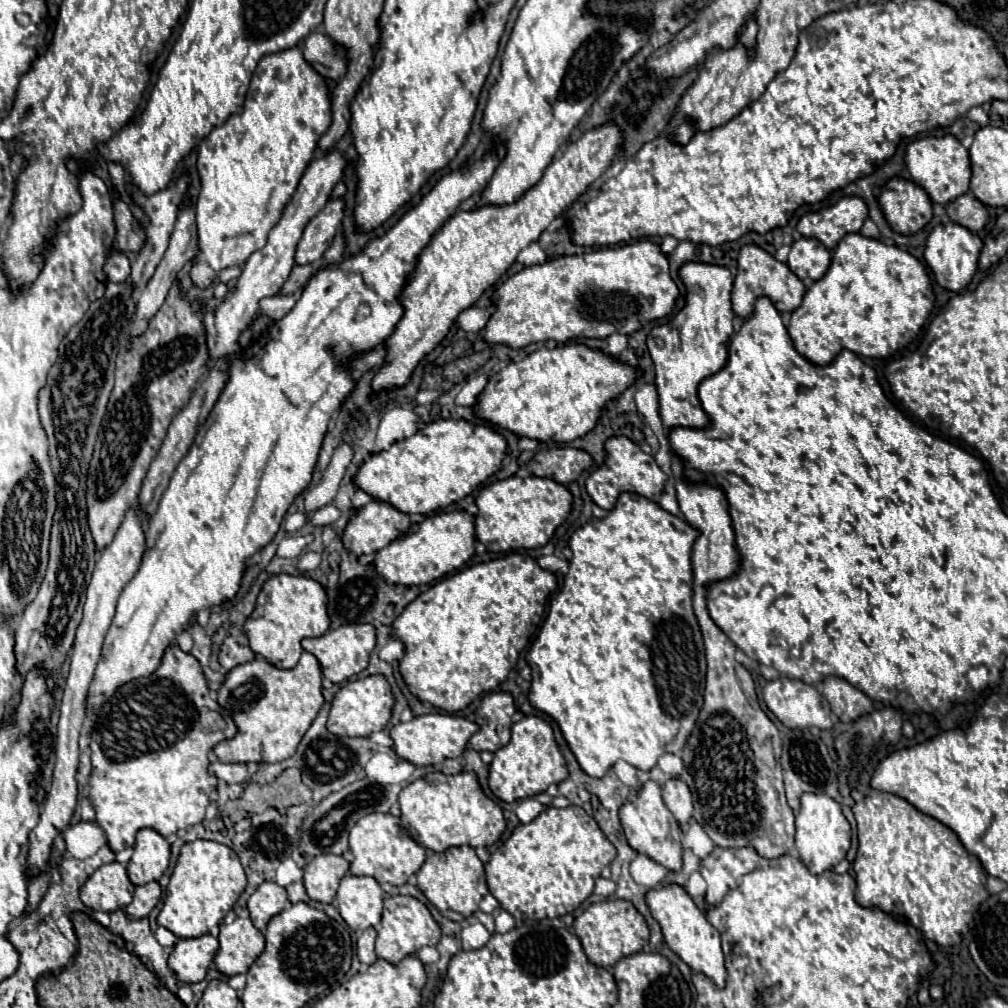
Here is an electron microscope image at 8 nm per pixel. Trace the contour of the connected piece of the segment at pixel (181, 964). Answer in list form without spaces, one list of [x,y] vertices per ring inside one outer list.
[[[212,934],[188,940],[180,938],[168,956],[168,966],[180,982],[200,982],[214,960],[214,952],[218,952],[218,938]]]

